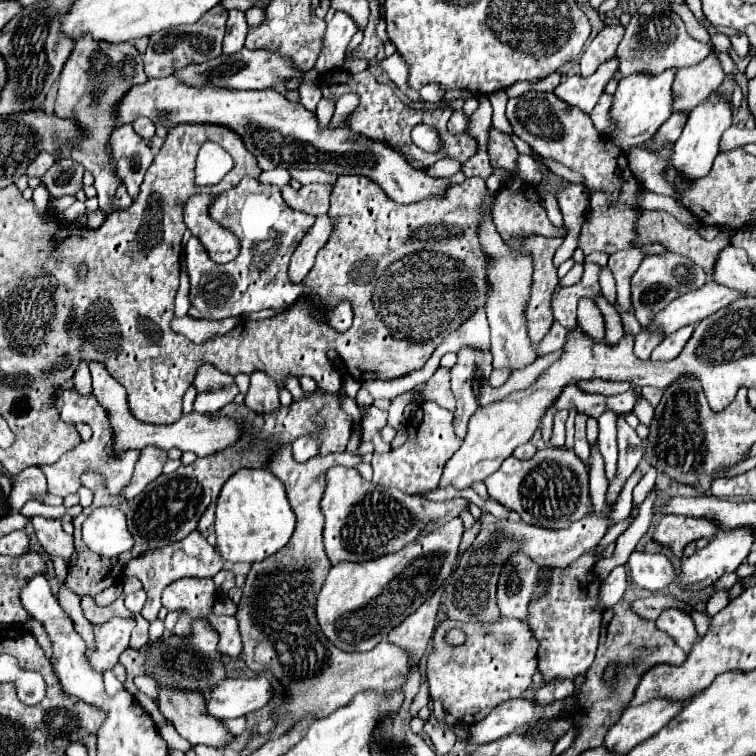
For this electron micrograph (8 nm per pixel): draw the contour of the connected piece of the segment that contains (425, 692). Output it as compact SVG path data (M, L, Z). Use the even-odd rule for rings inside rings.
M423 681L421 687L419 687L419 693L417 693L415 701L413 701L413 717L415 717L415 713L417 713L421 707L425 707L429 701L431 701L431 697L429 697L429 683Z

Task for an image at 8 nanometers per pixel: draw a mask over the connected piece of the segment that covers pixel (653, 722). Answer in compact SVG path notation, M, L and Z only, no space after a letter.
M653 699L653 703L627 707L621 719L607 731L603 747L617 755L627 755L635 745L661 731L681 709L681 703L669 703L667 699Z

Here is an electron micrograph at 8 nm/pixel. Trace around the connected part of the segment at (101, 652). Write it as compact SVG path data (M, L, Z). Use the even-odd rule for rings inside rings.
M111 619L95 629L95 645L87 647L85 657L93 671L105 673L117 661L119 655L129 647L129 635L133 631L133 619Z

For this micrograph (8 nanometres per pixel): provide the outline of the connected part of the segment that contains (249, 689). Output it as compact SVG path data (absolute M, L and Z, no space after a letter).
M259 675L255 679L223 679L205 693L207 715L225 721L249 715L273 699L269 681Z

